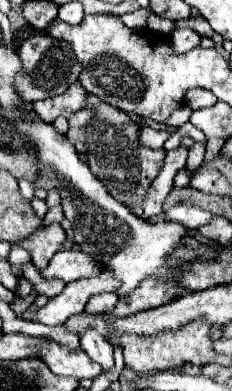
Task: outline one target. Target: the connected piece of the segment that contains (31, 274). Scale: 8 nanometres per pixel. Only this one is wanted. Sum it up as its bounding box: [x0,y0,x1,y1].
[24,265,66,297]

